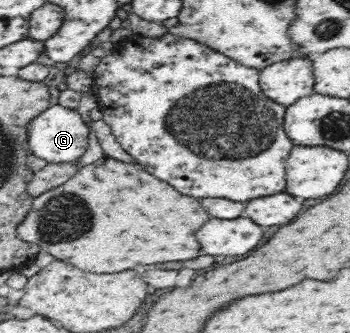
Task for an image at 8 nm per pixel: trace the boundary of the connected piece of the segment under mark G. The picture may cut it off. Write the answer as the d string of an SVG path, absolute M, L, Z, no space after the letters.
M60 104L48 106L48 109L27 123L27 148L30 154L47 163L72 163L88 151L89 130L90 124L76 110Z

